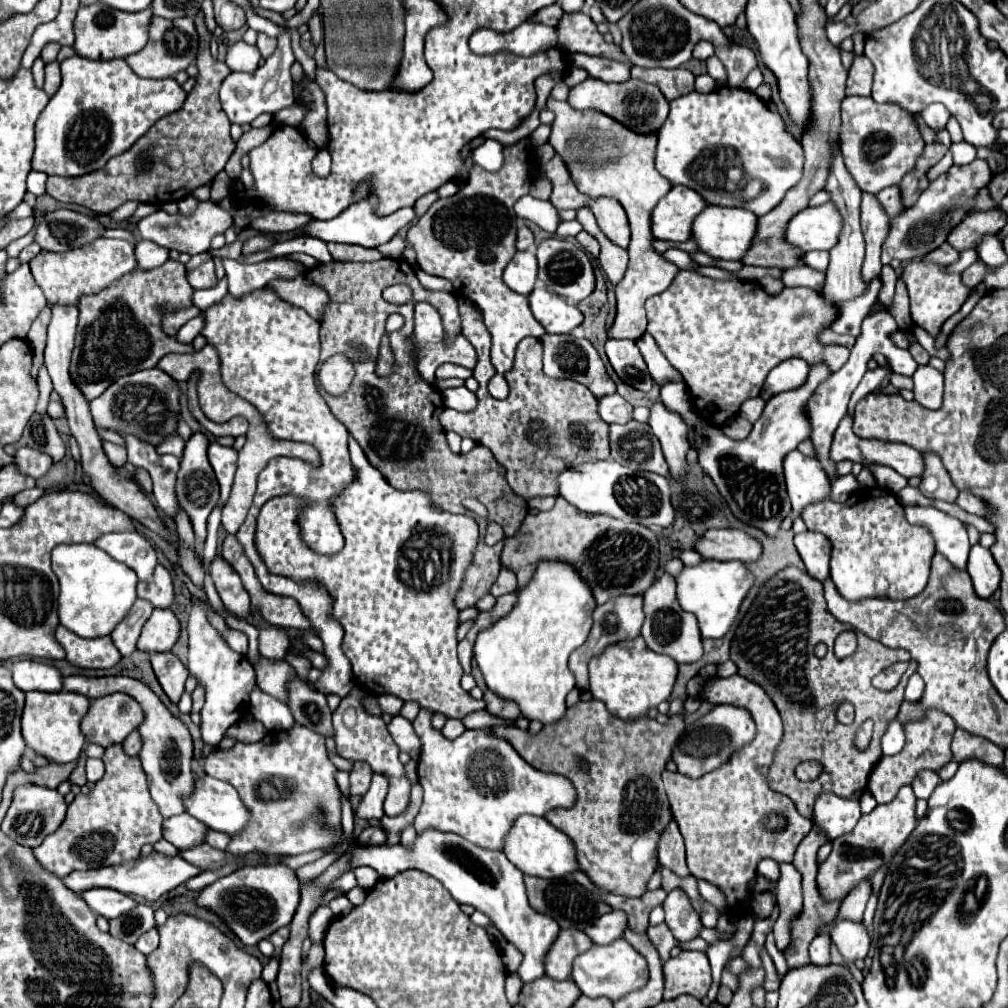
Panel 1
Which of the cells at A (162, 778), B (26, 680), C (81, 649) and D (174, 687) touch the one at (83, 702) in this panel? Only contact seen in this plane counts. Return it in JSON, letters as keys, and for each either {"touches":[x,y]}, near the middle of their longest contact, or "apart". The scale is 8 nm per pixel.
{"A":{"touches":[78,692]},"B":{"touches":[43,691]},"C":"apart","D":"apart"}

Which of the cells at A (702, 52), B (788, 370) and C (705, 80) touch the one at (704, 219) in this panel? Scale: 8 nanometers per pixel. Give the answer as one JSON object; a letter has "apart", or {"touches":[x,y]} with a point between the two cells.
{"A":"apart","B":"apart","C":"apart"}

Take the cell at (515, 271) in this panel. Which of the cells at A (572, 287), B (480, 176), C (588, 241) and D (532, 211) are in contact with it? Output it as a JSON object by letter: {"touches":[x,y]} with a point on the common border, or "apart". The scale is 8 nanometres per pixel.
{"A":{"touches":[537,270]},"B":{"touches":[507,284]},"C":"apart","D":"apart"}

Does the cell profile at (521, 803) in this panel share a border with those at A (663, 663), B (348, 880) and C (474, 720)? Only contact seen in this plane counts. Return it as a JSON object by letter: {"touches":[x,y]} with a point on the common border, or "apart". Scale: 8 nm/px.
{"A":"apart","B":"apart","C":{"touches":[477,728]}}

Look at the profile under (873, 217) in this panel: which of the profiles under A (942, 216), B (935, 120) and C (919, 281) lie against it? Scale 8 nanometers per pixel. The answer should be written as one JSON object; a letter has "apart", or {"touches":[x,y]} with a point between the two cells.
{"A":{"touches":[884,241]},"B":"apart","C":"apart"}

